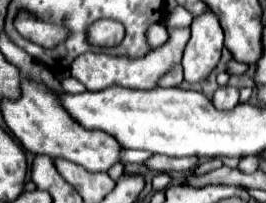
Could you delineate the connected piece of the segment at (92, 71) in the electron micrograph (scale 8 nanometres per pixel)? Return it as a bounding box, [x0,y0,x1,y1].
[71,28,189,90]

